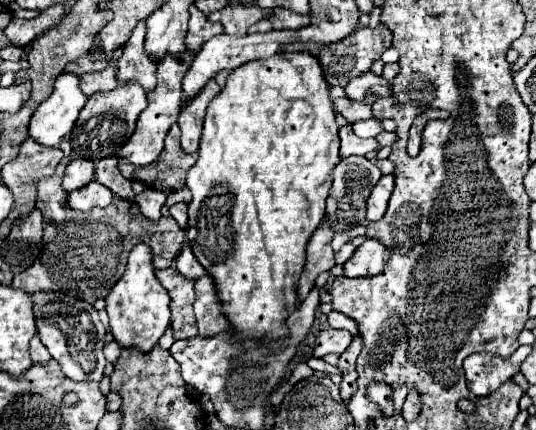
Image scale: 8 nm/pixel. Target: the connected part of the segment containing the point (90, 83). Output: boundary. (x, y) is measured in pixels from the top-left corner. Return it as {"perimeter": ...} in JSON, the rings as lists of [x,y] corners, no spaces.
{"perimeter":[[[119,48],[115,51],[112,59],[109,63],[112,66],[108,66],[106,70],[102,72],[92,72],[92,74],[84,74],[80,78],[80,88],[86,96],[92,96],[96,92],[108,92],[108,90],[114,90],[118,86],[118,80],[116,80],[116,68],[114,68],[116,60],[122,55],[123,48]]]}

